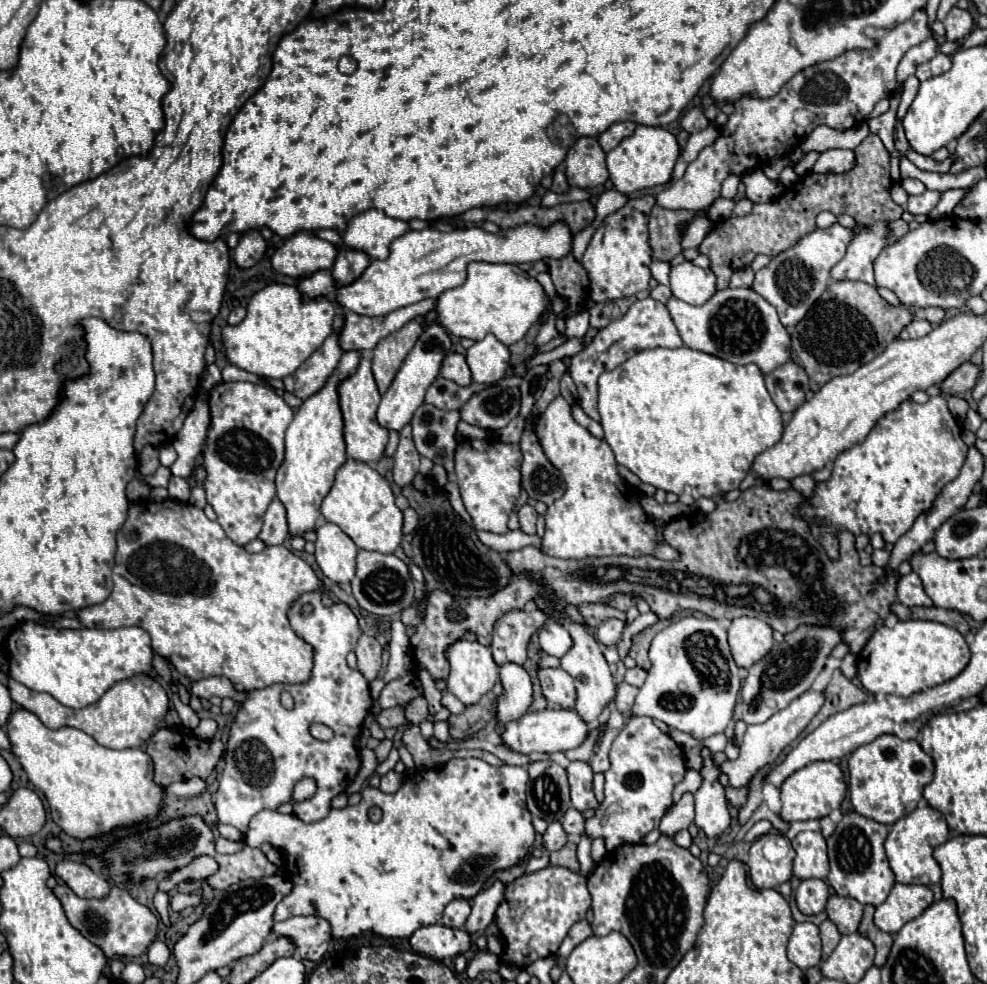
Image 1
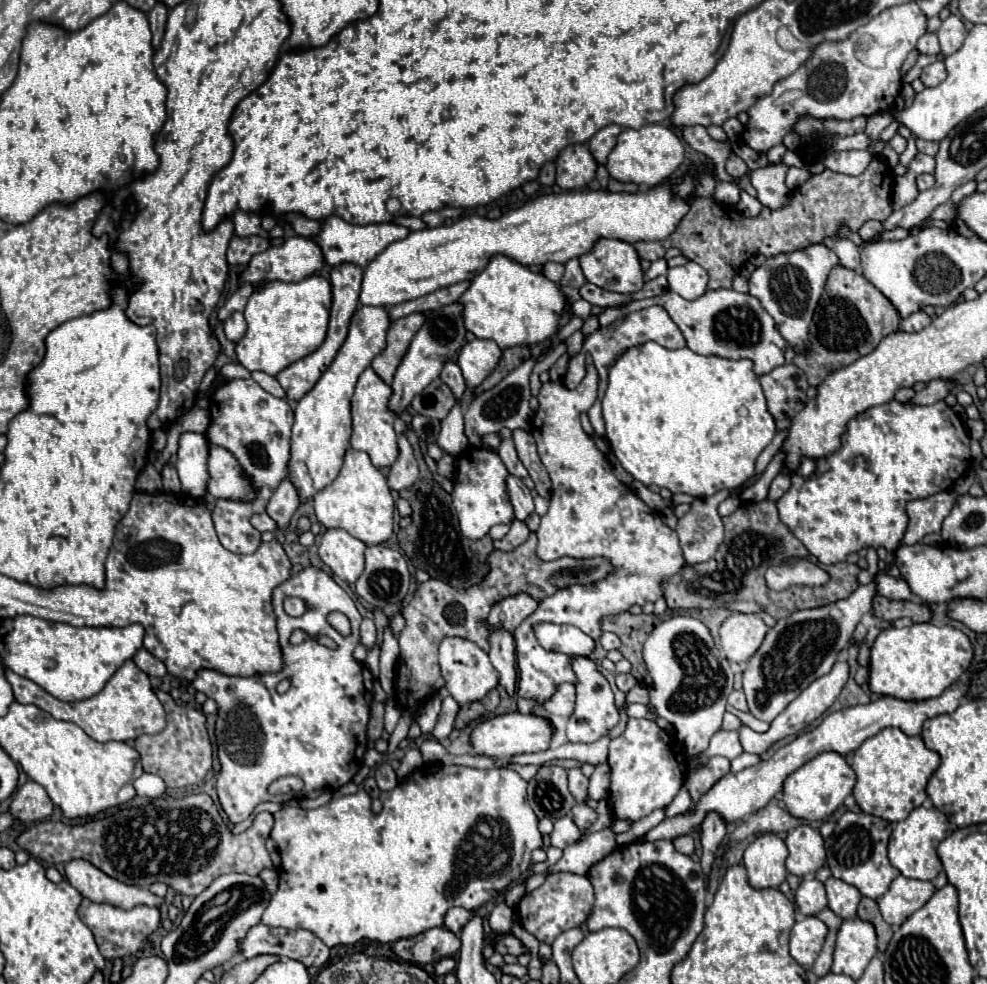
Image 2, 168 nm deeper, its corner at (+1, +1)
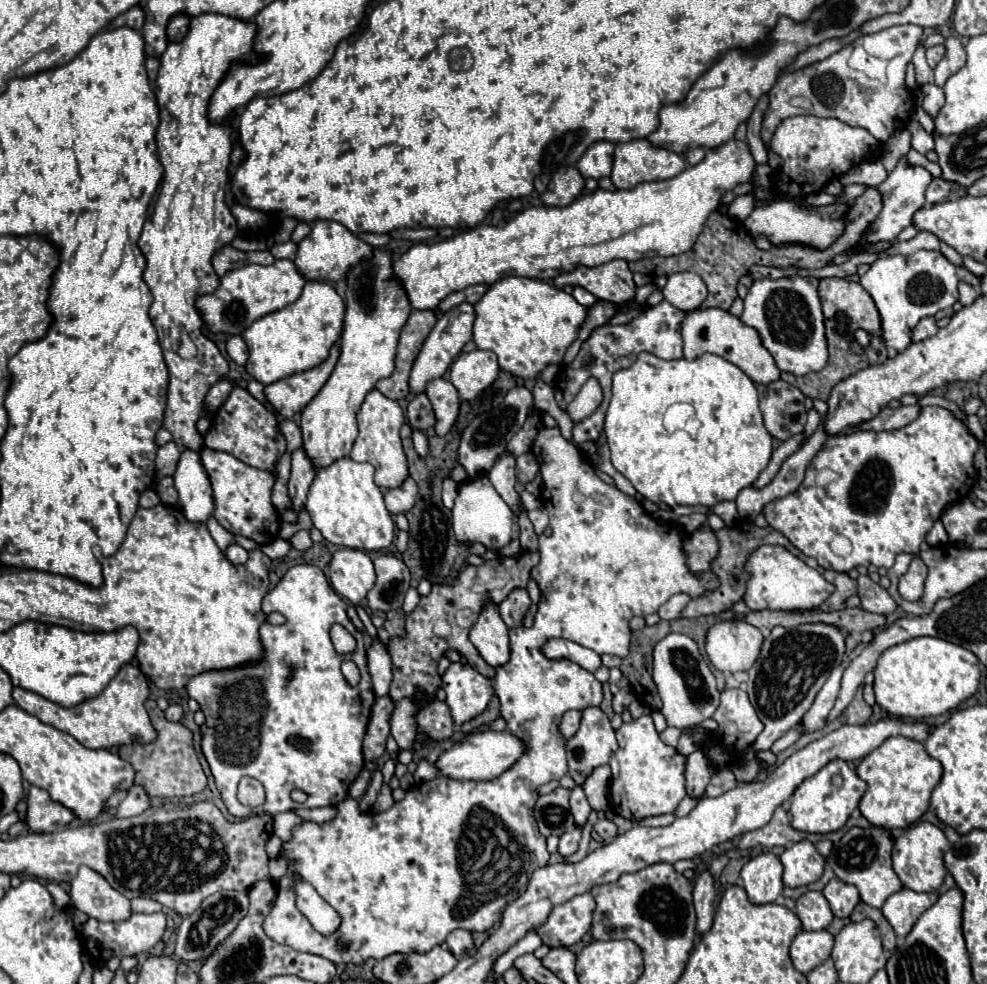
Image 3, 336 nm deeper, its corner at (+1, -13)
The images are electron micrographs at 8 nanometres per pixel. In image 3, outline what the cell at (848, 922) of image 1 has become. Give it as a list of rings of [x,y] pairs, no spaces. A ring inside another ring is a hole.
[[[831,880],[825,888],[823,888],[823,896],[827,898],[833,916],[837,918],[849,918],[853,908],[859,904],[859,892],[855,886],[843,884],[839,880]]]

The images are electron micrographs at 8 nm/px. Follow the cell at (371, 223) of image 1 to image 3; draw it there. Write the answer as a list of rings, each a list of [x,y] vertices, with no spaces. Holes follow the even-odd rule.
[[[317,220],[309,236],[299,242],[295,264],[301,270],[301,274],[309,280],[337,282],[337,280],[345,280],[351,268],[355,268],[361,260],[371,258],[371,256],[373,256],[373,246],[363,242],[359,236],[351,234],[343,224],[329,222],[329,220]]]

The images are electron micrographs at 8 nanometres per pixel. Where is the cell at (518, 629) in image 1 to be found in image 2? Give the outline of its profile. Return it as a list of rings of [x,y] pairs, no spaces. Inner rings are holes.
[[[515,594],[499,600],[487,618],[491,628],[507,628],[513,632],[529,614],[537,610],[537,602],[529,594]]]

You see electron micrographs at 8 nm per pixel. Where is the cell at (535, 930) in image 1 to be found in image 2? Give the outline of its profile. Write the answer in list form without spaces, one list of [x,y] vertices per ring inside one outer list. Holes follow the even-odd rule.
[[[559,872],[559,874],[551,874],[543,886],[523,896],[521,902],[515,906],[515,914],[519,916],[519,922],[523,924],[523,928],[529,930],[539,942],[551,944],[561,932],[581,926],[587,920],[593,908],[593,902],[595,902],[593,886],[587,876]]]

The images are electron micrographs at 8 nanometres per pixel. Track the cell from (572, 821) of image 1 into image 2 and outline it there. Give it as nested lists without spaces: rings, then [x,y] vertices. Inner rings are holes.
[[[575,804],[571,810],[571,816],[575,818],[575,822],[581,830],[587,830],[597,820],[597,812],[589,804]]]

